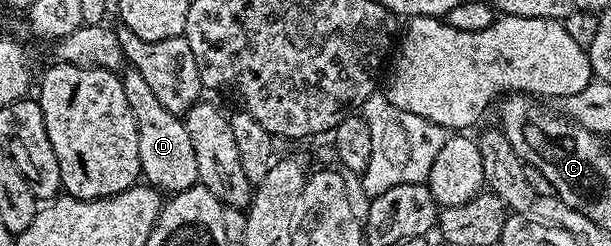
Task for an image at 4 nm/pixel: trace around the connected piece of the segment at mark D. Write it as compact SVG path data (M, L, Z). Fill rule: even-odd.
M124 69L121 85L123 94L127 94L127 106L131 106L131 114L137 123L139 162L144 183L165 194L176 194L194 188L199 183L199 165L195 162L195 150L191 147L191 137L185 129L184 119L165 109L159 98L155 98L155 93L147 87L143 74L135 69Z

